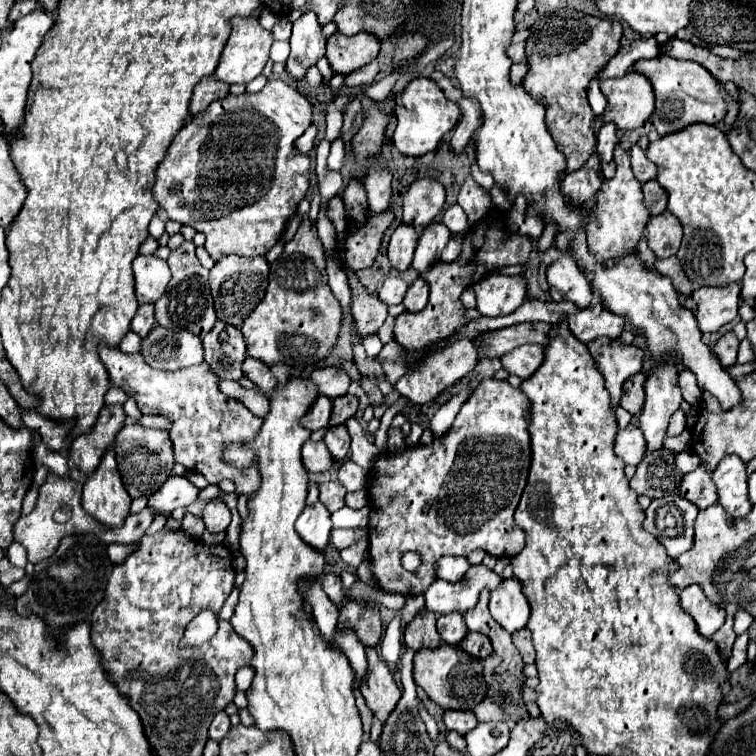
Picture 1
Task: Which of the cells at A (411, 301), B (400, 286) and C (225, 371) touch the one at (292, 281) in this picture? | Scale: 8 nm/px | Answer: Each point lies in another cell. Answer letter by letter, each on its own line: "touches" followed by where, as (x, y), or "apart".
A: apart
B: apart
C: touches (243, 336)

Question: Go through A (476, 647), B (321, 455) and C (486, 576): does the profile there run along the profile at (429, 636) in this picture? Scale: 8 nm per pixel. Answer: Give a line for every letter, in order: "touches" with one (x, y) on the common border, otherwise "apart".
A: apart
B: apart
C: touches (431, 611)

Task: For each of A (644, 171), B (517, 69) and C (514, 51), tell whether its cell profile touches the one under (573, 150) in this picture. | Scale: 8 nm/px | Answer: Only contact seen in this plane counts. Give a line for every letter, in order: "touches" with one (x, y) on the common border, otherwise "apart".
A: apart
B: touches (526, 72)
C: touches (525, 51)

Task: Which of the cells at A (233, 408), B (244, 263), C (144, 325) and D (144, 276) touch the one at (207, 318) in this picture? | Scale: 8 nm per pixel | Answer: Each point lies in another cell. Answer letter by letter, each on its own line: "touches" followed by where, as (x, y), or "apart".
A: apart
B: touches (211, 295)
C: touches (154, 313)
D: touches (169, 281)

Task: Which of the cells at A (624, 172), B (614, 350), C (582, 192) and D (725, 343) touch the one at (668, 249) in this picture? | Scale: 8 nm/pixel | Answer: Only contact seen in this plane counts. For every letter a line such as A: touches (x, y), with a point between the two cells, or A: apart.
A: touches (645, 225)
B: apart
C: apart
D: apart

